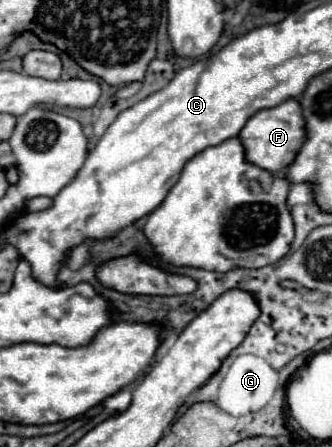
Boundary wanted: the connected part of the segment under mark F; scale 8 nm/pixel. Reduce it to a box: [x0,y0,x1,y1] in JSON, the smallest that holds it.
[239,100,305,174]

